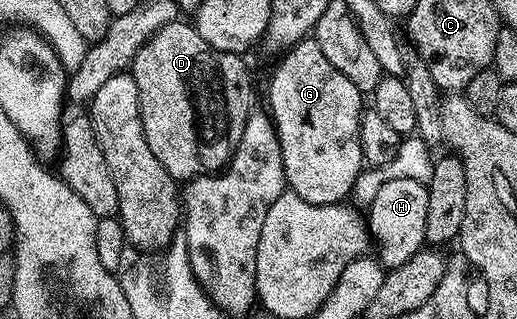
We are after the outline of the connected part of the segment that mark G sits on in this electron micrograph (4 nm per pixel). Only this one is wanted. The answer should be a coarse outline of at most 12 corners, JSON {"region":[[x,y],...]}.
{"region":[[308,37],[267,83],[287,187],[341,203],[364,92]]}

